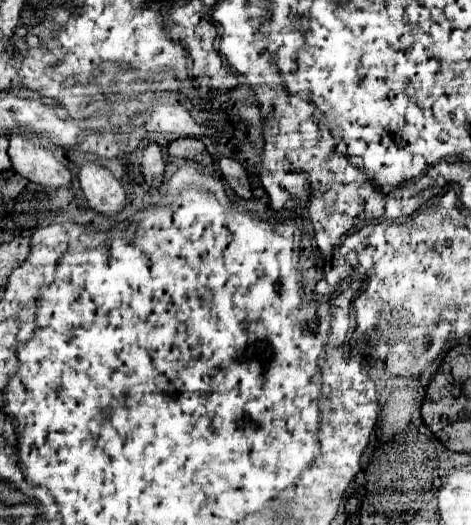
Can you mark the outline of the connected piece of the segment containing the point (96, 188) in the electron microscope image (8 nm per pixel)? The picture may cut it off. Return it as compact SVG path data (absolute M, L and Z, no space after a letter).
M80 162L78 180L90 208L96 212L114 216L126 206L126 192L120 180L108 168L94 162Z

